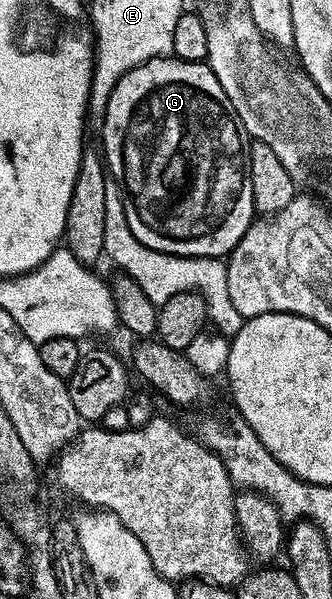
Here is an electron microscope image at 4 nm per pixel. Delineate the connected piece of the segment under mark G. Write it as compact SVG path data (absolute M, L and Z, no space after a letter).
M165 58L150 60L132 70L116 86L111 95L110 105L107 108L105 124L101 128L100 137L106 142L104 161L109 175L113 177L126 201L125 214L132 234L146 248L154 252L162 252L166 256L188 256L191 258L226 258L240 246L240 242L248 234L248 230L256 223L256 209L252 182L248 167L248 148L244 141L244 129L238 122L238 115L234 112L228 94L224 94L224 86L216 78L209 63L190 64L187 60Z

